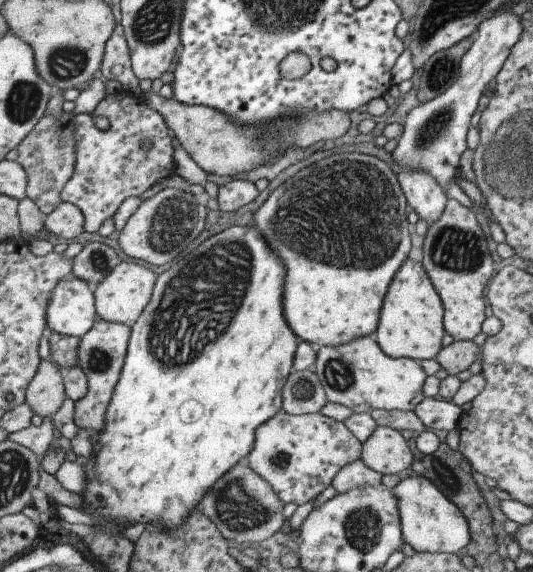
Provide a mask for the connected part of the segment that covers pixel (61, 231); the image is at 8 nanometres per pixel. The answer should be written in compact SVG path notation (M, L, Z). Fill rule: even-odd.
M59 203L43 219L43 229L64 239L73 239L83 232L84 218L71 203Z

